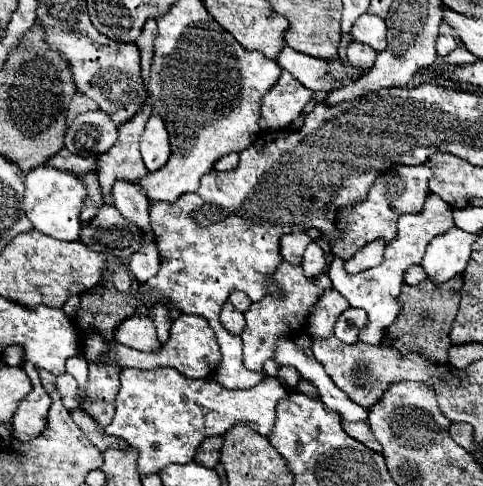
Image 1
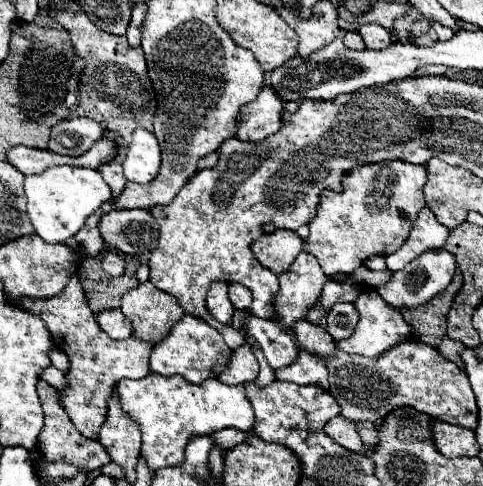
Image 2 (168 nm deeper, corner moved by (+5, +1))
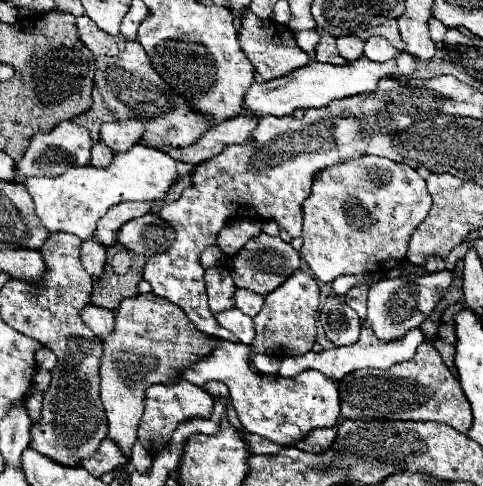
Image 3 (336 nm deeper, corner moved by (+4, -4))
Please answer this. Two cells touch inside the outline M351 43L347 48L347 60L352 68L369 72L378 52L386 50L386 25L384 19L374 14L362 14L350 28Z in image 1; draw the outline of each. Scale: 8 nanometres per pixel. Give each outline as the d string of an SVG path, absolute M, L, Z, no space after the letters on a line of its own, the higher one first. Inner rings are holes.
M362 14L350 28L351 41L366 44L374 51L386 50L386 25L384 19L374 14Z
M351 41L346 51L346 61L359 72L369 72L376 62L377 51L366 44Z

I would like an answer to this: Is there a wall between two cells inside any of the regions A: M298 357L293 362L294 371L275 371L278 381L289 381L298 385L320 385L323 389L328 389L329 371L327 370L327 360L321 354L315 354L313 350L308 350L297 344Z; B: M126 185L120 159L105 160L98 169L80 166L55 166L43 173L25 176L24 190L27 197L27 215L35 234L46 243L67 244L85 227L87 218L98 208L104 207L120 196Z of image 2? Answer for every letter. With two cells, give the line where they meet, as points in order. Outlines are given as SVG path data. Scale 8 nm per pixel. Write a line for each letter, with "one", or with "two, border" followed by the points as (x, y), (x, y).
A: one
B: two, border (97, 169), (110, 188), (113, 199)

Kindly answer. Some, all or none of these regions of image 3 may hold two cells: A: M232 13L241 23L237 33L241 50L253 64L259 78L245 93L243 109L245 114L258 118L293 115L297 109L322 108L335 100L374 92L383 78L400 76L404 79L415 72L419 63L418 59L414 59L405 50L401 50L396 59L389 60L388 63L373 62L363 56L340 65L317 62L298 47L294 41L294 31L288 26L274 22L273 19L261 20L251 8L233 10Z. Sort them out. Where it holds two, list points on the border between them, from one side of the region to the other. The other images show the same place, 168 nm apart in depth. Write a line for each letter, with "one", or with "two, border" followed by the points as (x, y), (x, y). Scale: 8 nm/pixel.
A: two, border (311, 61), (273, 79), (258, 79)

